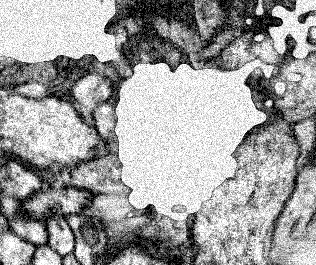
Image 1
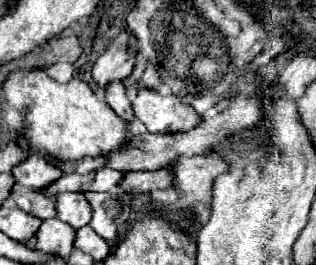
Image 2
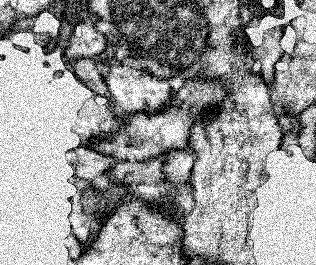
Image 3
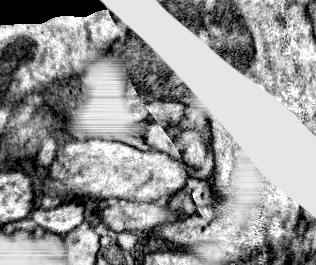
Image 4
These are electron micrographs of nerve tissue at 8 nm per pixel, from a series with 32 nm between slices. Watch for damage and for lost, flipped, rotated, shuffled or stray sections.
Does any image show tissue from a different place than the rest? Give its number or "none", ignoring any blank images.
none

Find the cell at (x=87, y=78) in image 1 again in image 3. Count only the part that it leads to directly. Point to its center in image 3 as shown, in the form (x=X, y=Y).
(x=86, y=42)

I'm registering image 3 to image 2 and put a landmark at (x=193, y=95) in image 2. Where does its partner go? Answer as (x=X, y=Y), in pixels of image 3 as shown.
(x=171, y=70)

